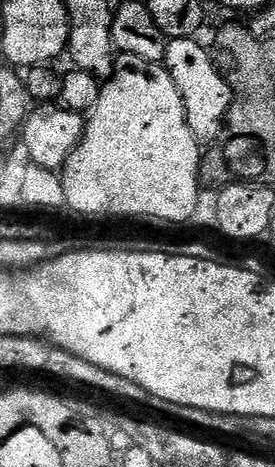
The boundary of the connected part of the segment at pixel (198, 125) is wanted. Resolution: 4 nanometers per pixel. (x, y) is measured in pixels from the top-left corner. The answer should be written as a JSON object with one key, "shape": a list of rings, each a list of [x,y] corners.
{"shape":[[[196,38],[171,39],[166,55],[166,69],[174,84],[178,84],[190,132],[194,132],[197,142],[211,144],[224,131],[224,119],[228,117],[228,109],[232,107],[232,92],[227,80],[213,62],[211,53],[205,47],[203,50],[198,43]]]}

